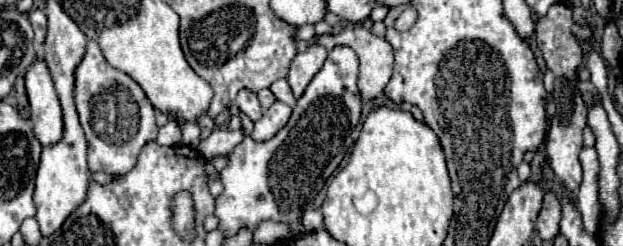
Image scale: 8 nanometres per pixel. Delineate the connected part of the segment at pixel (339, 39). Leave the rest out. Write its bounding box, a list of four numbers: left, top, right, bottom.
[296,23,394,99]

